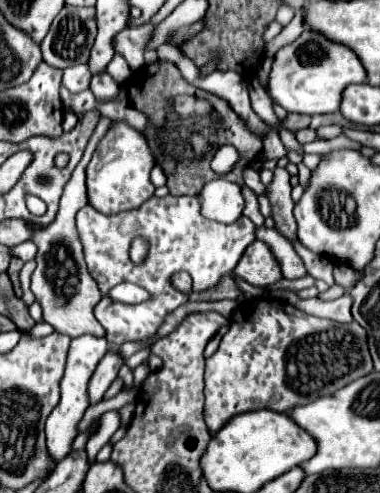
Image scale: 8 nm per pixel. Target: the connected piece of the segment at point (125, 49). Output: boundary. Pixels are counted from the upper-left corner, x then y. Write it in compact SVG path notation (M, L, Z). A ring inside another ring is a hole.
M141 25L141 27L125 27L113 37L113 47L115 53L123 55L129 63L129 67L135 71L143 67L143 53L145 53L145 43L149 41L153 33L151 25Z

